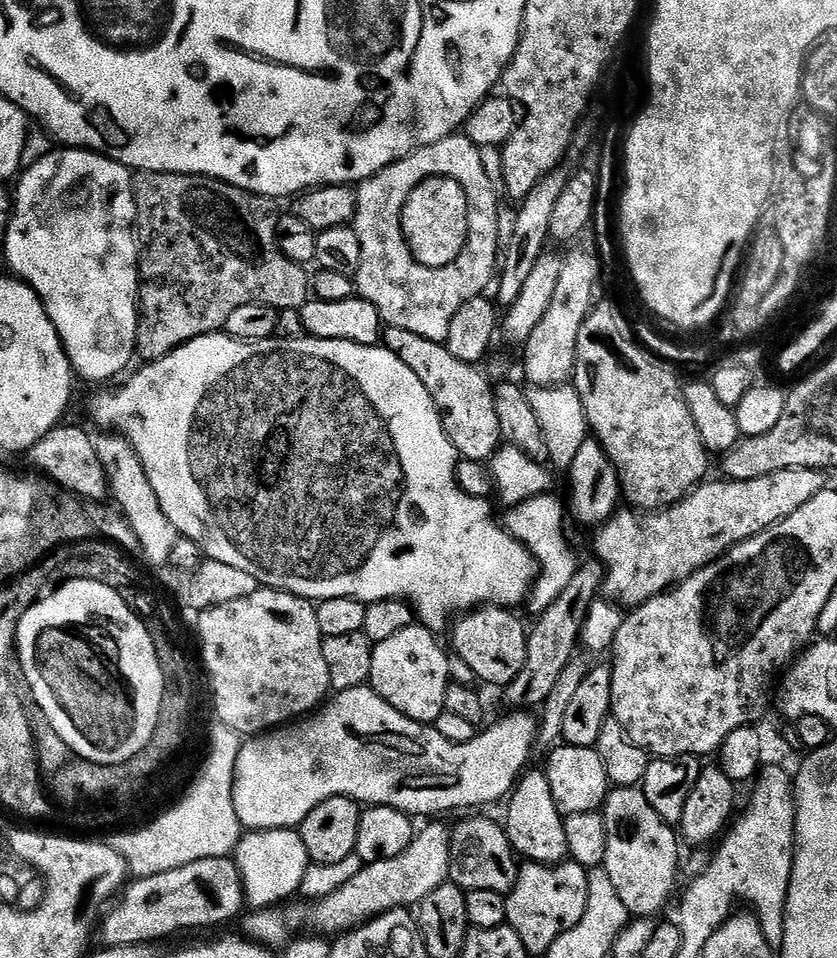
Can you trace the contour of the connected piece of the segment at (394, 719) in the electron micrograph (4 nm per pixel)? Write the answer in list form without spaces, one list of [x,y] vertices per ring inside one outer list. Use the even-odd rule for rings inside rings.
[[[370,686],[336,692],[315,714],[241,743],[232,787],[234,810],[245,829],[266,831],[271,828],[299,829],[306,814],[331,796],[349,796],[364,806],[386,804],[413,818],[436,818],[439,812],[448,812],[451,808],[476,810],[479,804],[503,801],[528,766],[528,754],[536,745],[538,723],[535,715],[524,710],[512,710],[507,714],[509,716],[494,721],[470,742],[452,744],[442,738],[434,726],[419,724],[394,710],[394,706]]]

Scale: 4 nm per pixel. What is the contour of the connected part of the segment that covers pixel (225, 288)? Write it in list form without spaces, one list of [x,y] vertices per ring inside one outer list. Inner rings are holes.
[[[137,171],[132,178],[132,193],[136,203],[136,227],[138,243],[140,245],[140,317],[138,318],[138,330],[136,331],[136,356],[144,362],[161,360],[168,356],[178,346],[190,342],[199,336],[208,336],[212,332],[219,332],[226,326],[226,318],[239,310],[241,306],[251,304],[265,304],[277,310],[285,308],[299,308],[310,298],[310,272],[303,264],[290,262],[286,254],[278,246],[276,237],[276,222],[278,211],[271,199],[267,196],[259,196],[257,192],[247,192],[233,184],[227,184],[221,180],[215,180],[209,176],[191,176],[190,174],[178,174],[177,172],[142,172]]]

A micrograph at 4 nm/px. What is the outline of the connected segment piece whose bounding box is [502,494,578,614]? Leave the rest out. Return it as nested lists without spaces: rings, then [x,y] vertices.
[[[545,494],[535,496],[521,504],[513,504],[507,509],[508,512],[502,519],[503,527],[507,528],[508,533],[515,540],[522,542],[528,547],[528,552],[536,559],[536,578],[532,582],[532,591],[526,601],[527,607],[533,608],[533,613],[539,614],[546,611],[552,603],[558,598],[558,594],[562,594],[562,590],[570,583],[570,578],[574,578],[578,567],[578,560],[572,557],[572,552],[568,549],[568,540],[564,537],[564,516],[566,520],[566,508],[560,500],[553,494]]]

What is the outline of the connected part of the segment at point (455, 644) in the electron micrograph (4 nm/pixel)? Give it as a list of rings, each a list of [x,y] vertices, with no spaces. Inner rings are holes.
[[[481,606],[463,613],[457,619],[460,621],[451,625],[451,651],[470,666],[480,684],[482,682],[507,686],[514,682],[514,678],[518,678],[518,674],[522,674],[522,666],[526,666],[529,629],[526,624],[524,628],[523,622],[515,616],[516,614],[515,611],[499,606]]]

